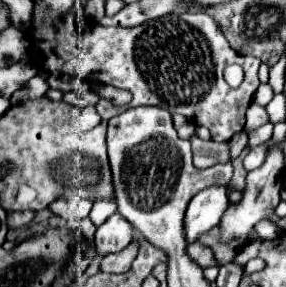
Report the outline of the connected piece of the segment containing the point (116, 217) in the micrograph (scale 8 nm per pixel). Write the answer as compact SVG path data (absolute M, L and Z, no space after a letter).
M113 213L95 233L93 247L97 255L105 257L105 255L123 251L131 243L131 231L133 231L131 223L119 213Z

